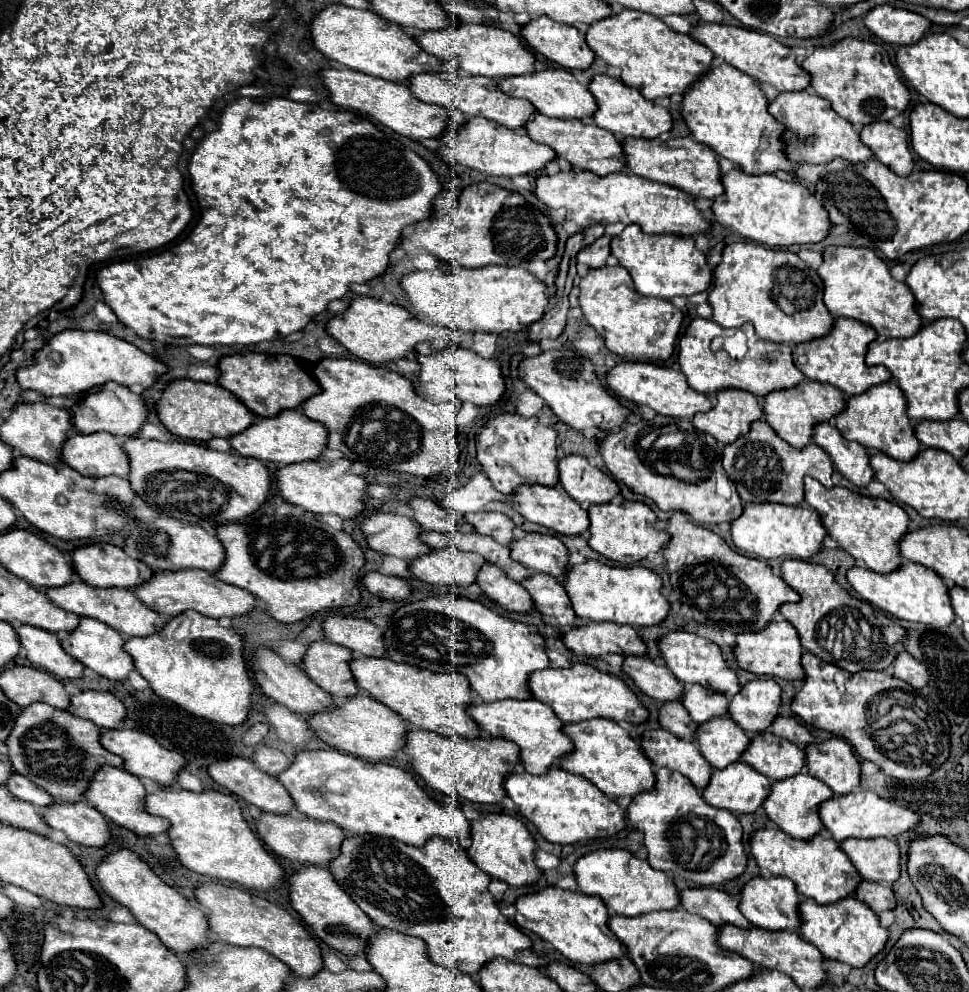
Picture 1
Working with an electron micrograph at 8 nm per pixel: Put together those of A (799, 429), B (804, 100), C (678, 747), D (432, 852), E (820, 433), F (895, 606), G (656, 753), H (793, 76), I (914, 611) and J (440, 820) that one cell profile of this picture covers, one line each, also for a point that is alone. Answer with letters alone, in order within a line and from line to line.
A
B
C G
D
E
F I
H
J

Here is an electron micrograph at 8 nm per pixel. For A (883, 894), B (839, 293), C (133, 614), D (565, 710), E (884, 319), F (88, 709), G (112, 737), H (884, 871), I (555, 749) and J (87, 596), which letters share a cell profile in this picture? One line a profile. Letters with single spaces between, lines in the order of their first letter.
A
B E
C J
D
F
G
H
I

